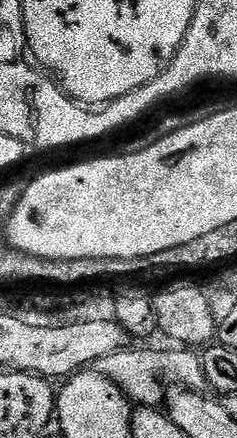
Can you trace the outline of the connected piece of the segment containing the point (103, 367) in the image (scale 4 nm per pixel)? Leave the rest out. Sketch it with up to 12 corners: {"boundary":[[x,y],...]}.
{"boundary":[[193,349],[103,357],[95,369],[134,404],[160,408],[161,378],[206,386]]}

